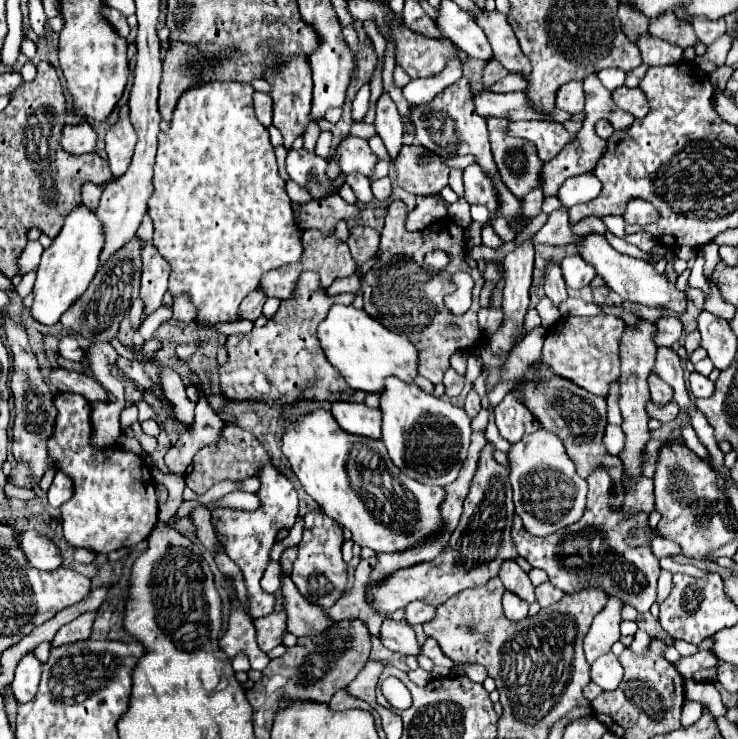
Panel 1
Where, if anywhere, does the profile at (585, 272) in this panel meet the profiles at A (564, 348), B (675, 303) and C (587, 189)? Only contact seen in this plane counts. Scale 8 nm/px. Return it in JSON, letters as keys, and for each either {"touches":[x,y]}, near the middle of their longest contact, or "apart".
{"A":"apart","B":{"touches":[587,262]},"C":"apart"}

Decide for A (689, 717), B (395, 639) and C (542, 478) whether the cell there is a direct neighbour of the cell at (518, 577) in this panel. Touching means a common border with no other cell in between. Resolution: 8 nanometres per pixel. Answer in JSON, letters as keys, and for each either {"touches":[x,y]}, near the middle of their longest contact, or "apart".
{"A":"apart","B":"apart","C":"apart"}

